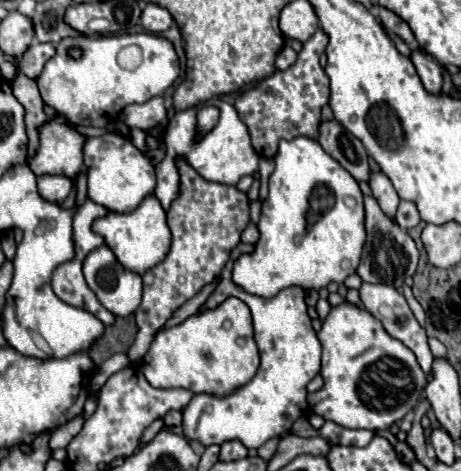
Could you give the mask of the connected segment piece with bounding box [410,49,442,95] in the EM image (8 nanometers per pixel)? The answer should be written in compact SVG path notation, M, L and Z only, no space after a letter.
M412 51L412 63L420 75L420 81L424 85L424 89L432 95L440 95L442 93L442 71L438 67L438 63L434 59L426 59L426 55L422 51Z

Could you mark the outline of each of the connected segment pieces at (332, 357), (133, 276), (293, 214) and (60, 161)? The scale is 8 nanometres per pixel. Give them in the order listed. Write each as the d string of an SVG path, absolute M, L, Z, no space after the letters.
M342 303L332 307L328 317L322 321L322 329L316 333L322 345L322 379L324 385L316 393L308 393L308 405L314 415L320 415L326 421L334 421L350 429L370 429L384 431L400 421L408 411L412 411L420 399L420 391L426 387L428 379L420 369L416 355L402 345L398 339L390 337L382 323L370 315L366 309L360 309L352 303Z
M102 245L98 249L94 249L92 253L88 253L88 257L84 259L84 277L86 277L86 283L88 287L96 293L98 301L114 315L118 317L126 317L130 313L136 311L136 307L140 305L140 299L142 299L142 277L134 271L128 271L126 267L122 267L114 253Z
M296 137L296 139L282 139L280 141L280 147L278 147L278 153L274 157L276 161L276 169L274 173L270 175L268 179L268 185L270 185L270 195L268 199L264 201L262 205L262 217L260 217L260 223L258 223L258 231L260 231L260 239L256 243L256 251L250 253L250 255L242 255L236 263L234 263L234 271L232 271L232 279L236 285L240 285L242 289L246 289L248 293L254 293L254 295L260 295L260 297L274 297L278 291L286 289L286 287L292 287L292 285L298 285L298 287L304 287L304 289L322 289L326 287L328 283L336 281L336 283L342 283L348 275L356 273L356 267L360 263L360 257L362 257L362 249L364 249L364 241L366 241L366 231L364 231L364 201L362 201L362 221L360 221L360 187L356 183L356 179L340 167L338 161L334 161L322 147L318 141L314 139L308 139L308 137Z
M58 115L52 121L46 121L46 125L40 129L40 149L34 159L28 159L30 169L34 175L66 175L76 177L76 173L82 171L82 147L86 137L76 133L68 119L64 115Z

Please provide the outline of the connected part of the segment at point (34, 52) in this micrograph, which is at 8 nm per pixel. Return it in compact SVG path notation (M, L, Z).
M34 43L34 45L30 45L30 49L20 57L18 69L20 69L20 73L24 73L26 77L36 79L36 77L42 73L42 69L44 69L44 65L46 65L46 61L48 61L50 57L54 57L54 45L52 45L52 43Z

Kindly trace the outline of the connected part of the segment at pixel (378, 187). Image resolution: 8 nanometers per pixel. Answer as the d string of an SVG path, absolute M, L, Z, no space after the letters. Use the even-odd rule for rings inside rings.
M372 173L370 177L370 187L372 187L372 195L378 201L380 209L394 219L396 215L396 207L400 203L400 197L396 195L396 189L392 187L392 181L384 175L384 173Z

